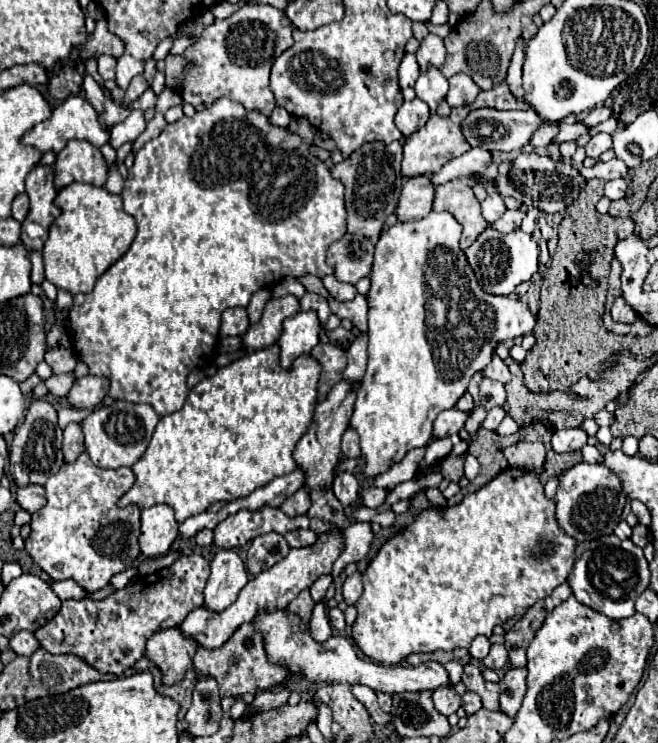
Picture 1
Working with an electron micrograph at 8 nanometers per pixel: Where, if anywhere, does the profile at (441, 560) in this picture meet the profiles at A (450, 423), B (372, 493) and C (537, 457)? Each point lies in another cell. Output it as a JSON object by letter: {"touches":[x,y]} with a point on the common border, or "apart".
{"A":"apart","B":"apart","C":{"touches":[519,468]}}

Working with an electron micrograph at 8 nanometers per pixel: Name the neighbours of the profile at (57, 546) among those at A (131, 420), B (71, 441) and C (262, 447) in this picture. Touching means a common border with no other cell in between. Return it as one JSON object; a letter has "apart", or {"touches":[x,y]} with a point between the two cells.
{"A":{"touches":[103,467]},"B":{"touches":[76,459]},"C":{"touches":[127,491]}}

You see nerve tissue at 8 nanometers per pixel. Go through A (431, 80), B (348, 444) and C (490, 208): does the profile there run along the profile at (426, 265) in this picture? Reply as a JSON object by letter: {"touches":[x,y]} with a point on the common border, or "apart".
{"A":"apart","B":{"touches":[358,438]},"C":"apart"}

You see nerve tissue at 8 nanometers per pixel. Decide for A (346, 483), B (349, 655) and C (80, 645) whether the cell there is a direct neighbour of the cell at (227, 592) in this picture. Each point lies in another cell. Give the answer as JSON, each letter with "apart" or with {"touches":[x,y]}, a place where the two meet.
{"A":"apart","B":"apart","C":{"touches":[206,583]}}

